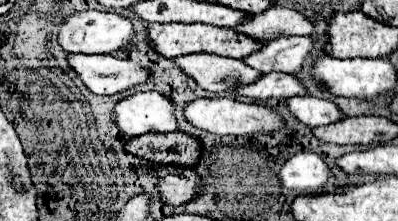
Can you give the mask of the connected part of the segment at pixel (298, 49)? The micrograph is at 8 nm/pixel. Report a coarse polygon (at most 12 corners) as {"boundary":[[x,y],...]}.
{"boundary":[[279,37],[243,61],[261,73],[297,75],[311,37]]}

